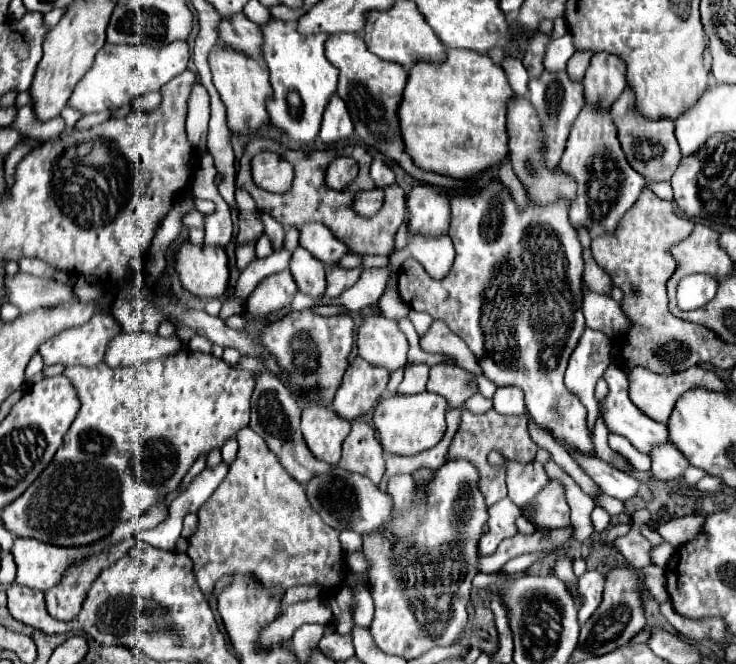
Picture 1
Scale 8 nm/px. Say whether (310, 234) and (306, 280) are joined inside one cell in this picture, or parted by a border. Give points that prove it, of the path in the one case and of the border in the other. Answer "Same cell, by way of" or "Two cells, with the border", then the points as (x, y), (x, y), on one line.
Two cells, with the border (300, 246), (309, 251), (313, 257), (316, 257), (327, 267)

